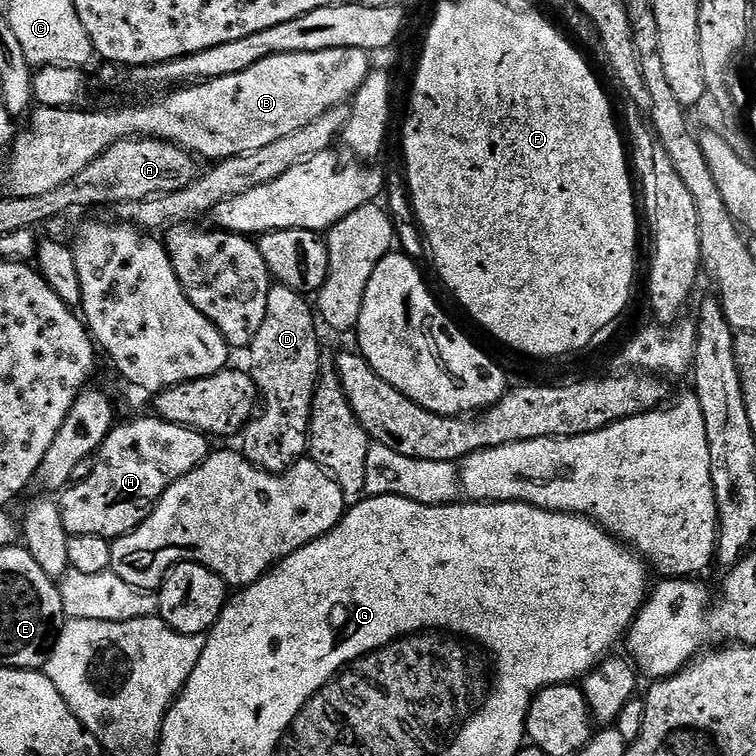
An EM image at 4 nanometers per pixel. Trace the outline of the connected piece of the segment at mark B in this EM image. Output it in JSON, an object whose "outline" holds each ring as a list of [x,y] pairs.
{"outline":[[[357,48],[278,54],[262,58],[262,62],[254,62],[250,70],[242,70],[226,78],[177,87],[169,91],[172,93],[165,100],[160,100],[157,104],[144,104],[141,108],[120,108],[117,112],[78,112],[75,107],[37,107],[30,116],[32,128],[26,129],[21,136],[19,133],[11,145],[12,161],[8,164],[7,195],[38,198],[38,194],[50,194],[50,190],[58,190],[66,182],[70,182],[74,174],[82,174],[82,170],[86,170],[86,166],[90,166],[90,162],[94,162],[98,154],[114,146],[114,142],[125,140],[128,136],[154,136],[158,140],[168,140],[197,158],[205,156],[208,162],[219,162],[238,154],[262,150],[262,146],[270,146],[270,142],[314,122],[314,118],[322,118],[322,114],[355,96],[368,77],[368,60],[369,53]]]}

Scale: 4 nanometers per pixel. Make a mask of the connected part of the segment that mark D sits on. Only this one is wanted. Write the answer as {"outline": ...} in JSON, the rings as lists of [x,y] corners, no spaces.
{"outline":[[[273,283],[266,298],[266,318],[254,334],[254,342],[248,345],[247,367],[256,384],[259,411],[249,420],[248,425],[238,434],[238,451],[255,468],[277,474],[292,467],[308,451],[308,424],[312,421],[312,394],[318,387],[322,376],[320,368],[320,336],[316,333],[318,316],[310,303],[309,297],[302,292],[290,290],[290,286]]]}

